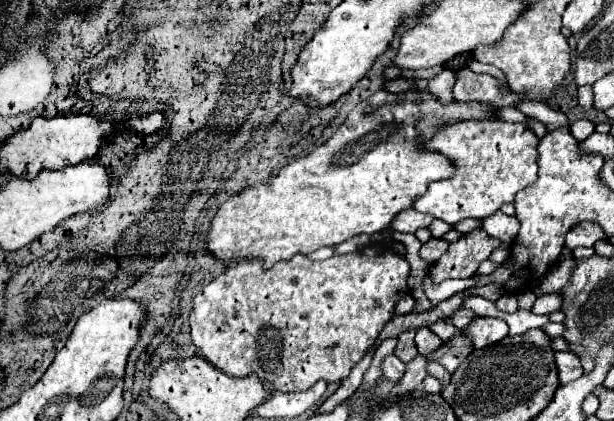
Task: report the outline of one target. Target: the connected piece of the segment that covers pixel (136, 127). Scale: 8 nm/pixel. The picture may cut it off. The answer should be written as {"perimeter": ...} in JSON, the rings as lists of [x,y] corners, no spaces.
{"perimeter":[[[159,112],[149,114],[149,116],[135,116],[135,118],[131,118],[131,130],[135,134],[153,134],[163,126],[163,122],[165,122],[165,118]]]}

